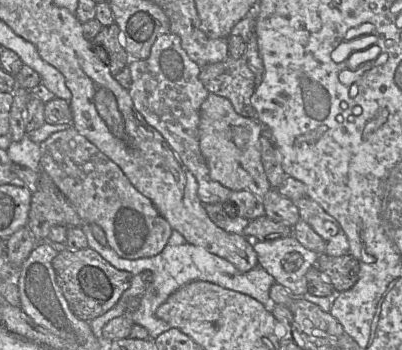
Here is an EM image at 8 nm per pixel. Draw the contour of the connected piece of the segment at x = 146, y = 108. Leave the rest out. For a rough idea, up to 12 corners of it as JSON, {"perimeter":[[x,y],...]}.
{"perimeter":[[179,36],[131,60],[135,108],[196,178],[204,205],[230,201],[200,150],[209,91]]}

